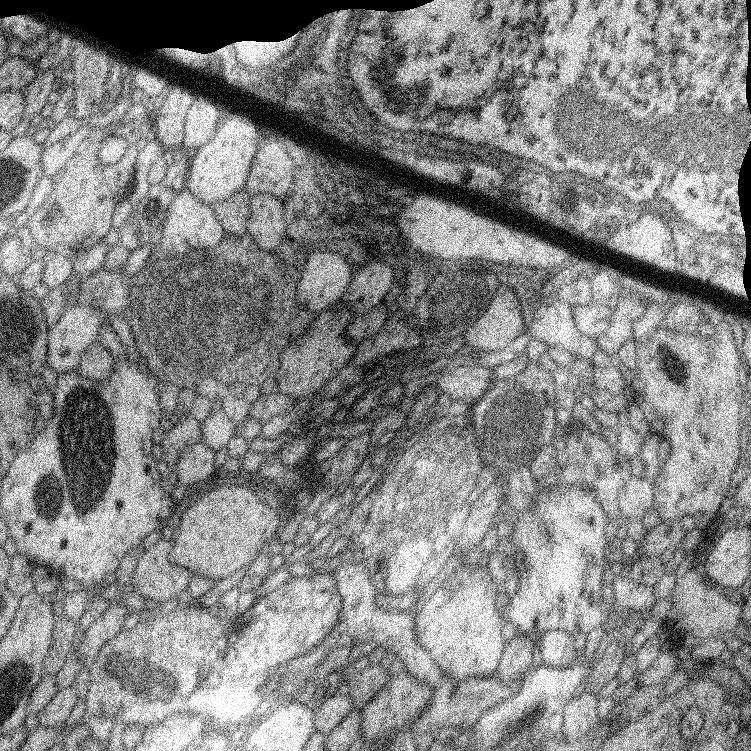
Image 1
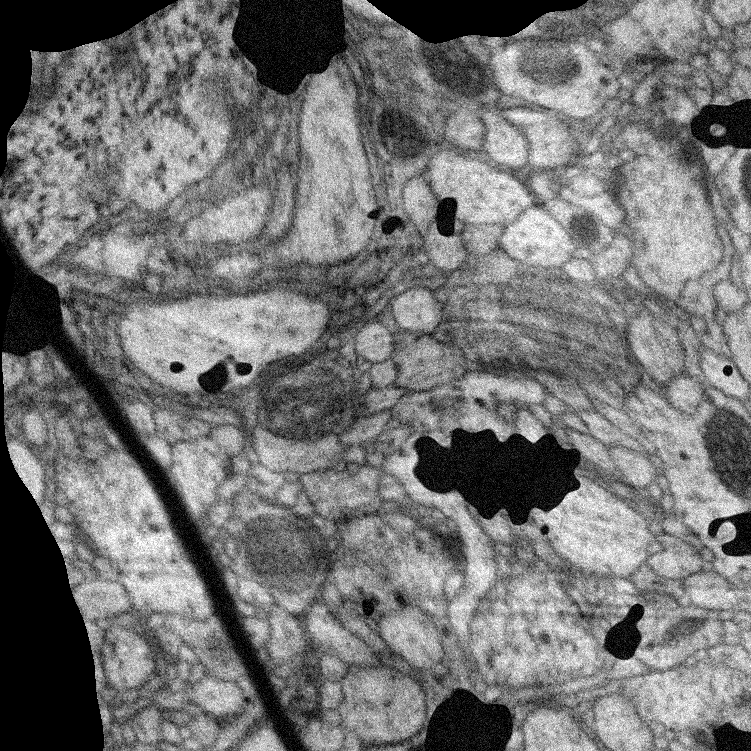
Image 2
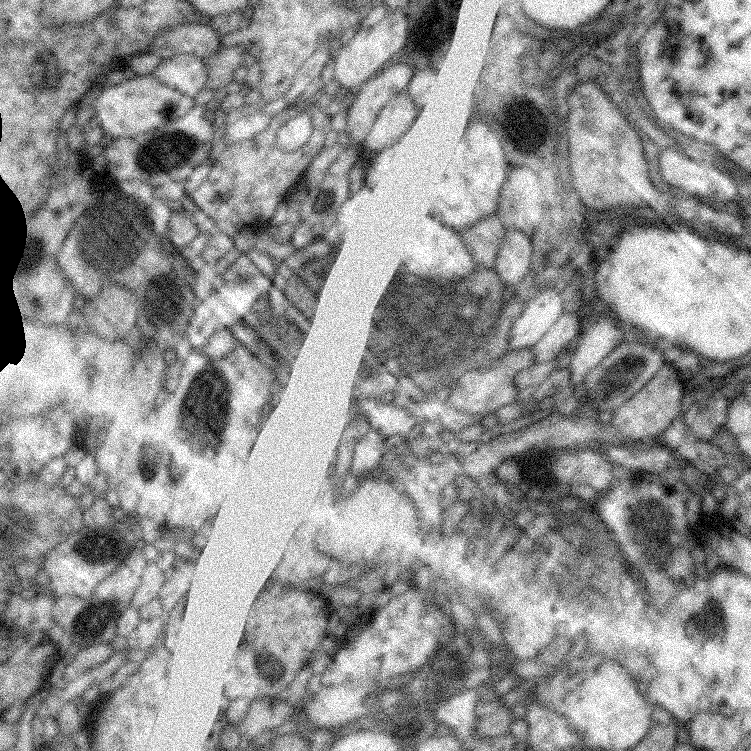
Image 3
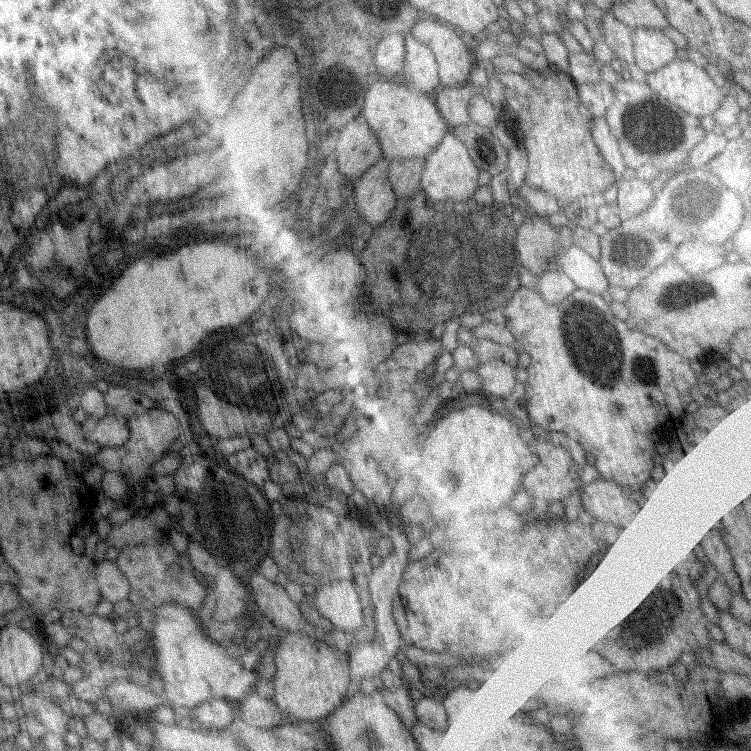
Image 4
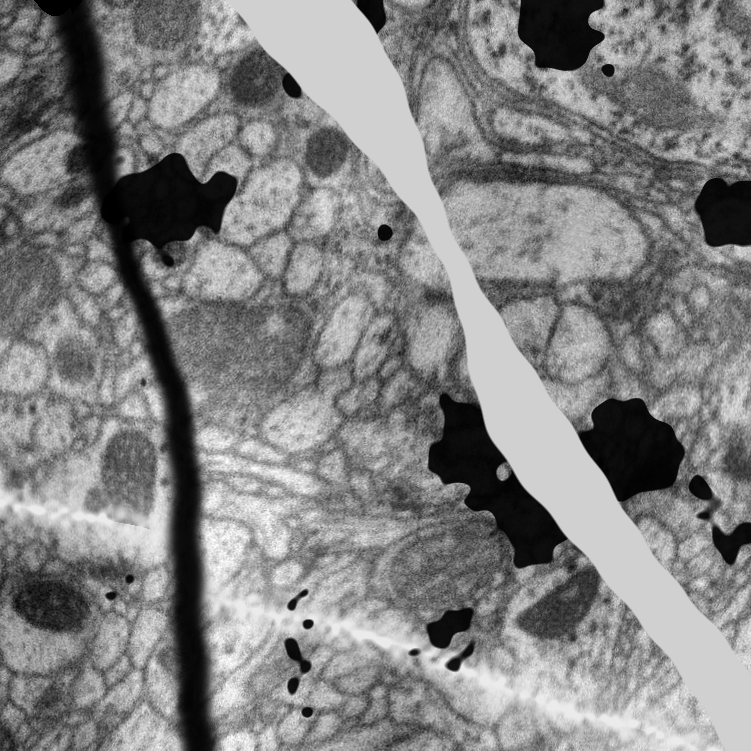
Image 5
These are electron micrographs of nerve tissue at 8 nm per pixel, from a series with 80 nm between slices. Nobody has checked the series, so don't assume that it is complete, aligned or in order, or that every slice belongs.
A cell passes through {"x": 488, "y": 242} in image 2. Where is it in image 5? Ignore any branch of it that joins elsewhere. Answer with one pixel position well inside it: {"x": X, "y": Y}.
{"x": 272, "y": 254}

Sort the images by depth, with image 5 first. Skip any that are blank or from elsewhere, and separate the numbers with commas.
5, 3, 1, 4, 2

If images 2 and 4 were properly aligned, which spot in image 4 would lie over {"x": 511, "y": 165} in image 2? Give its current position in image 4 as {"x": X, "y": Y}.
{"x": 425, "y": 87}

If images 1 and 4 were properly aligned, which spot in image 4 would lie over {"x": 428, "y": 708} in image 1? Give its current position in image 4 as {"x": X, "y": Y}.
{"x": 348, "y": 740}

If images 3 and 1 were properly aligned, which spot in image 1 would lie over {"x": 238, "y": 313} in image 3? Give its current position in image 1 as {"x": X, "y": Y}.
{"x": 101, "y": 334}

